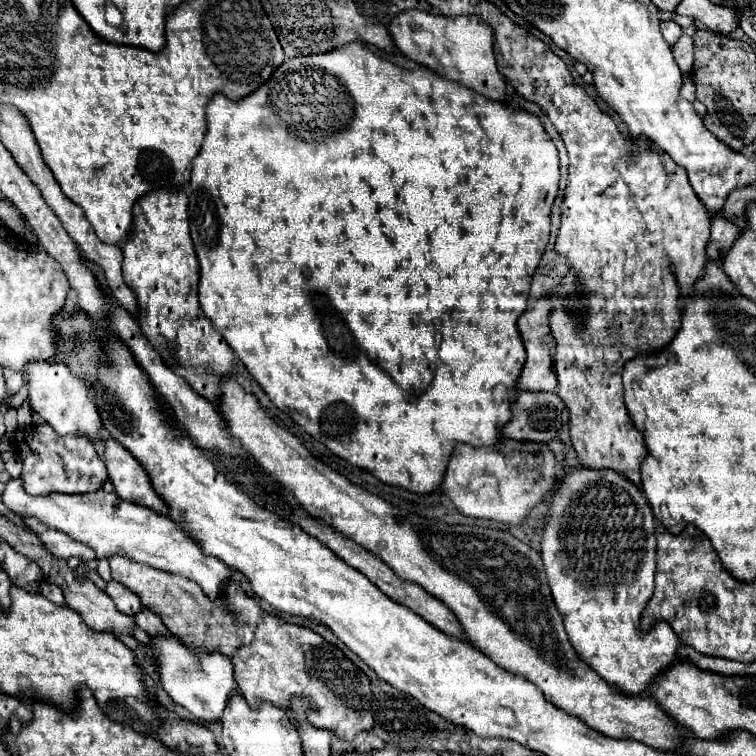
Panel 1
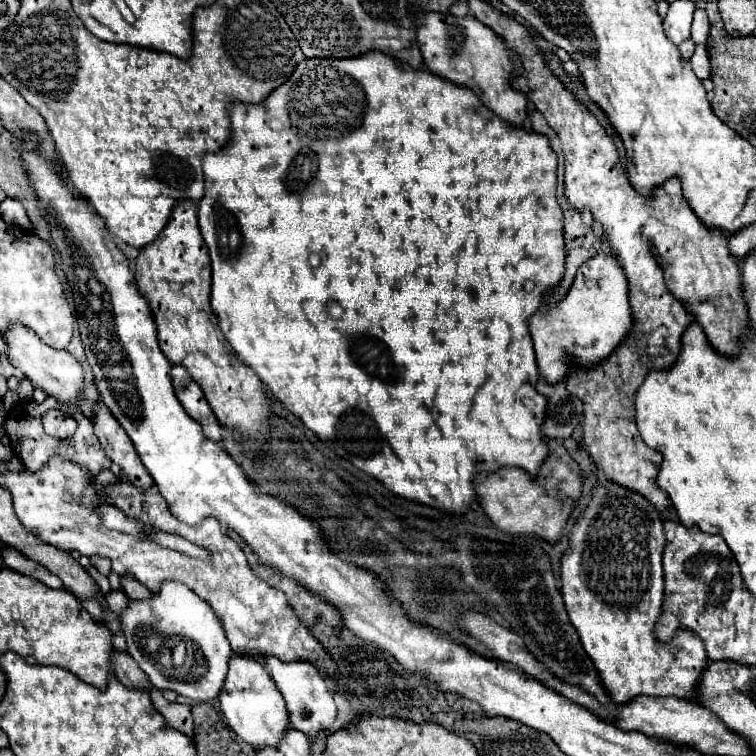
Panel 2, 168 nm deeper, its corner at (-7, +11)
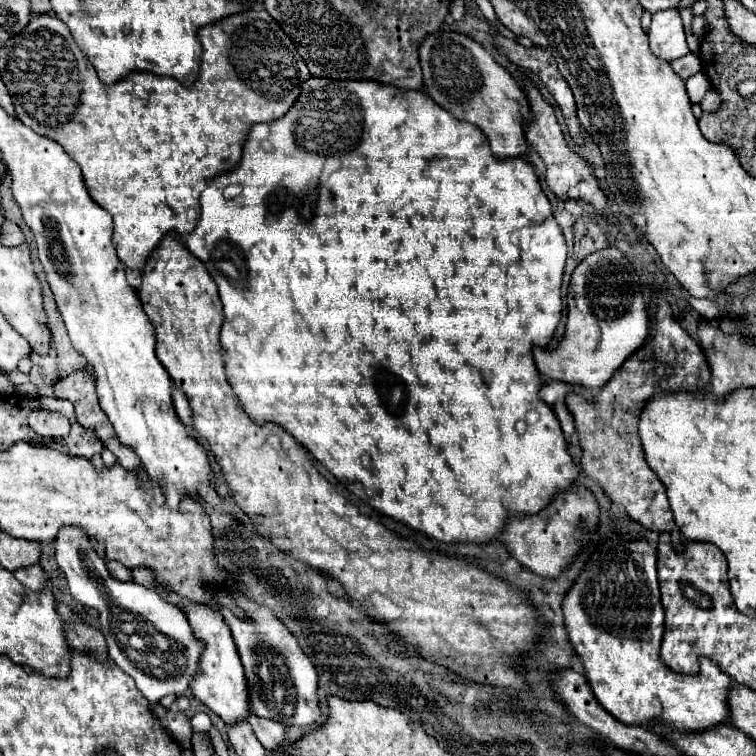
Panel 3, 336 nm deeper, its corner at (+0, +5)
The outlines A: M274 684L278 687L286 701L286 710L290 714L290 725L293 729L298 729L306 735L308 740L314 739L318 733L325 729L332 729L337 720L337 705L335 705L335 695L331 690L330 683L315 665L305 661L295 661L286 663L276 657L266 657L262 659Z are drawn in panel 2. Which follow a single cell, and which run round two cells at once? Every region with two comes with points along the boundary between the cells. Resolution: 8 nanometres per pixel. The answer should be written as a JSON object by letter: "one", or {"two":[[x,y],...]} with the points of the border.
{"A":"one"}

